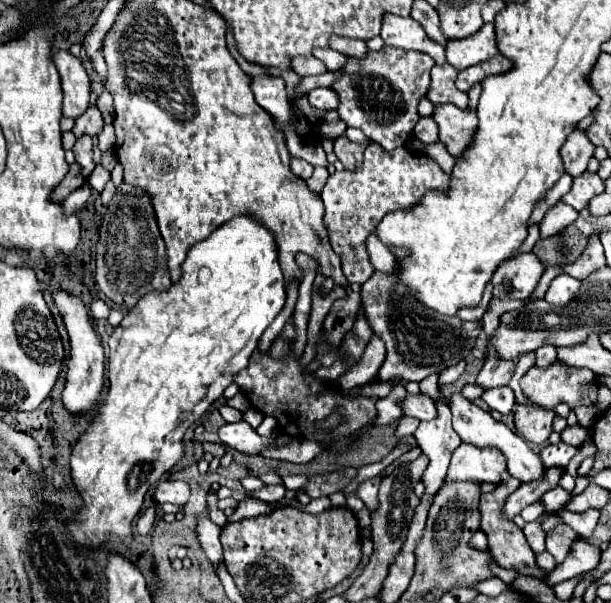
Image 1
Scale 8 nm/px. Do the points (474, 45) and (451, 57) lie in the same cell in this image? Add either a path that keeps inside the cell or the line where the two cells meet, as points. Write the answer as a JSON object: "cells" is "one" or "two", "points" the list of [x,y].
{"cells":"one","points":[[461,47]]}

